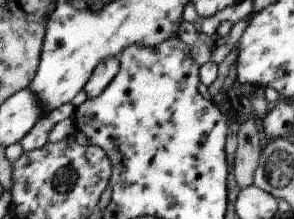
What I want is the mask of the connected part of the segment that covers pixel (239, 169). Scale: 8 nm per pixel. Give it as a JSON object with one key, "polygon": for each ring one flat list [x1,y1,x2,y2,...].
{"polygon":[[247,120,238,127,237,147,233,158,233,176,239,190,253,185,253,175,258,165,263,136,255,120]]}

